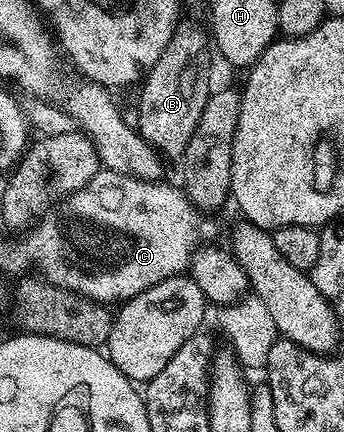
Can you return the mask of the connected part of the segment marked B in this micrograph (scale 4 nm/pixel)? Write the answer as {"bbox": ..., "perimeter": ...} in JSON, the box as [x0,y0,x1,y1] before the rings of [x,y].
{"bbox":[136,18,212,157],"perimeter":[[[179,18],[176,29],[172,33],[172,41],[168,41],[164,53],[160,53],[160,61],[150,67],[145,79],[141,80],[142,92],[138,95],[138,123],[136,129],[153,147],[166,157],[181,157],[188,145],[192,133],[196,133],[196,125],[200,121],[200,113],[204,113],[204,105],[212,90],[210,84],[210,55],[212,39],[207,28],[202,27],[194,19]]]}

